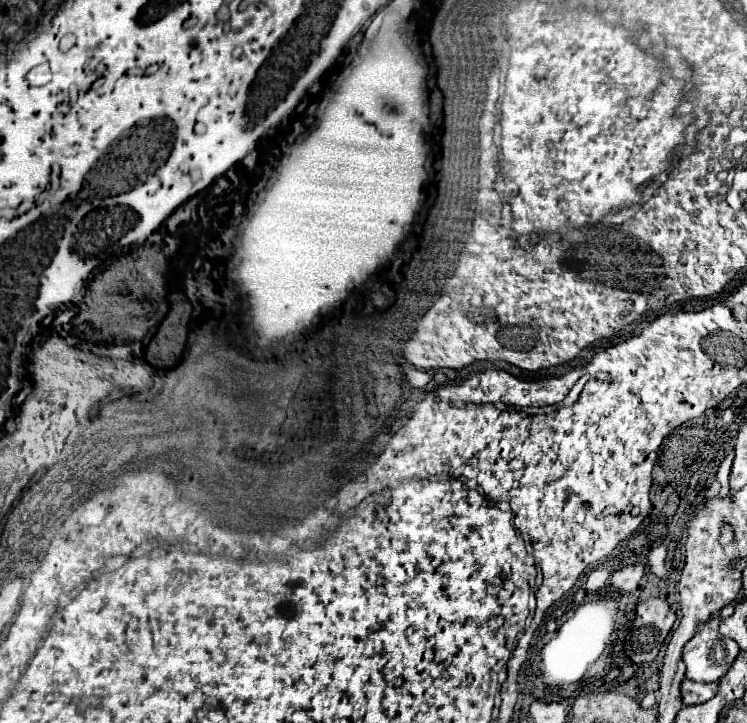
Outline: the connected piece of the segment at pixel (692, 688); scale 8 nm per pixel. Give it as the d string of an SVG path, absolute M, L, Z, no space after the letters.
M683 680L681 702L683 702L683 706L695 706L695 704L701 704L701 702L711 700L711 696L715 696L717 690L719 690L719 684L715 684L715 682L701 684L701 682Z

